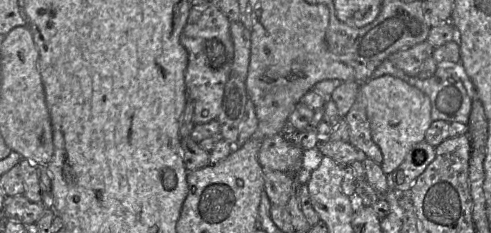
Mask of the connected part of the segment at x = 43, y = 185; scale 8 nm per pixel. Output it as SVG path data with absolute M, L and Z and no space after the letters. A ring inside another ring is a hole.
M21 159L18 166L24 184L23 196L31 202L42 202L43 197L51 192L47 165Z

